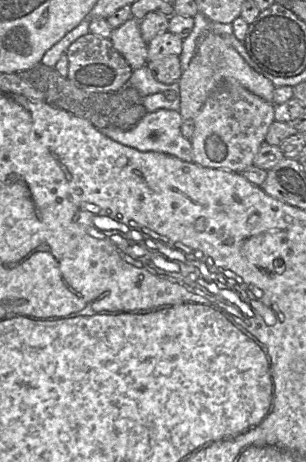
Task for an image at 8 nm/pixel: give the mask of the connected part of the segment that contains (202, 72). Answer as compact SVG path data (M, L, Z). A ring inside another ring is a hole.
M208 31L201 39L189 67L179 80L180 109L183 119L193 119L205 104L210 93L223 81L236 80L251 93L273 103L275 86L262 74L251 68L241 55L219 35Z

